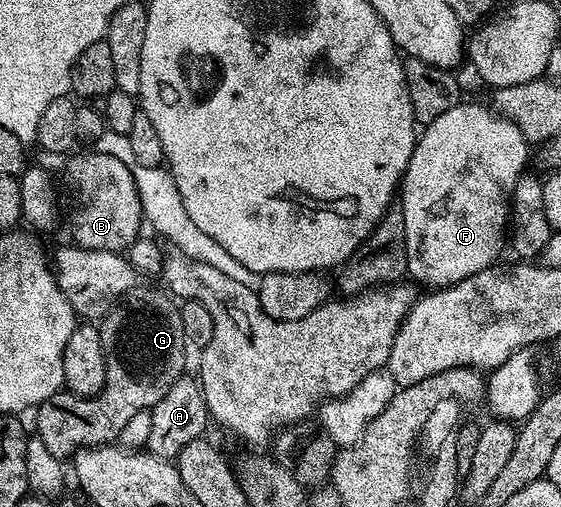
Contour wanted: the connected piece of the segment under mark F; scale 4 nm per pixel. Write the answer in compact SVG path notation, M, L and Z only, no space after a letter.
M461 101L453 109L441 113L437 121L426 124L415 140L413 157L403 174L401 206L405 217L407 275L415 278L416 284L424 283L427 289L452 287L454 283L473 277L473 273L494 267L503 247L505 251L511 194L520 175L524 174L529 144L513 121L487 107Z

